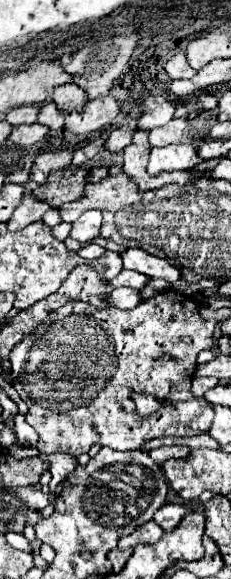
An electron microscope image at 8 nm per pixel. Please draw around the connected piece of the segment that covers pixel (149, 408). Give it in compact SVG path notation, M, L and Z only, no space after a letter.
M133 395L133 403L137 405L137 413L141 413L141 417L153 415L161 407L165 407L165 403L161 403L159 399L153 399L153 395Z

